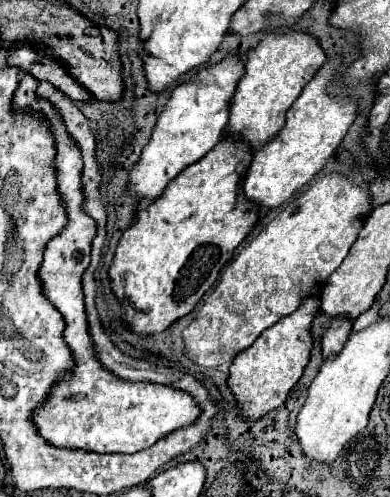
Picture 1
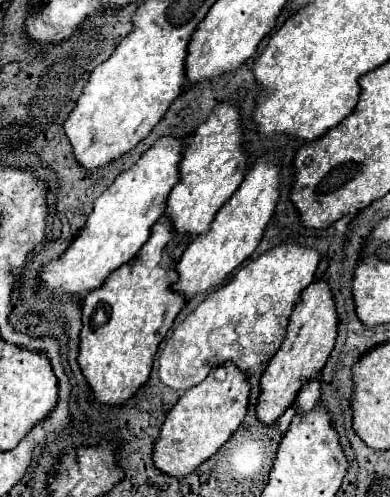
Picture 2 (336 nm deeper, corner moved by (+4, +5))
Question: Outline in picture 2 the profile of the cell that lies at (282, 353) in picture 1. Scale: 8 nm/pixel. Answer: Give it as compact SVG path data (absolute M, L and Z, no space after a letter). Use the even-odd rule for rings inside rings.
M228 363L228 375L220 383L214 375L208 375L202 383L188 389L180 401L168 413L160 439L154 447L154 465L174 477L184 477L192 473L200 463L212 457L240 427L246 417L248 401L250 401L250 379L238 365Z

